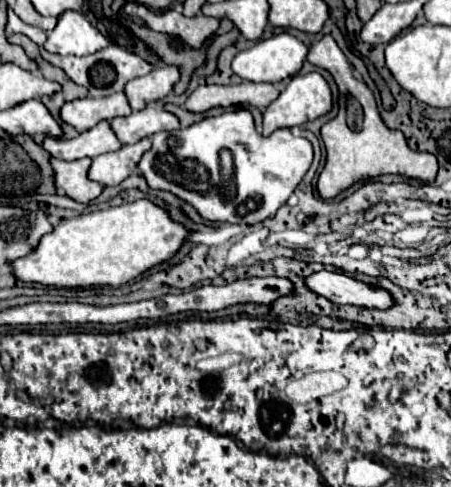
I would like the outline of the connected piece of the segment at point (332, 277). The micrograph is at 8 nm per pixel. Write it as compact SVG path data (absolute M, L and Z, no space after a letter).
M329 270L313 272L311 276L305 278L305 286L311 292L335 304L353 304L359 308L379 308L379 310L393 306L391 294L385 292L383 288L373 288L341 272L329 272Z

